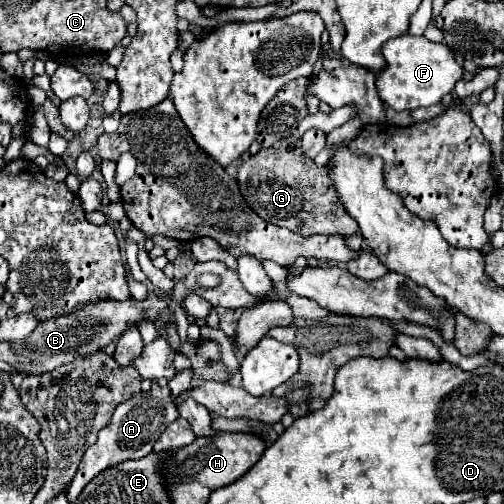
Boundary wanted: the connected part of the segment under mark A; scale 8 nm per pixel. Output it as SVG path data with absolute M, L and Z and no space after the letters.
M153 382L149 392L139 392L133 398L129 398L127 402L119 404L115 408L115 414L109 422L107 428L103 428L99 432L99 438L93 446L87 448L87 452L83 454L83 460L79 464L79 470L73 478L73 482L67 488L67 500L75 502L77 496L81 494L81 490L103 470L107 470L109 466L121 464L125 460L139 460L147 454L153 452L153 444L157 442L157 438L163 434L163 430L175 422L179 418L179 412L175 408L175 402L171 398L169 386L159 386L157 382Z

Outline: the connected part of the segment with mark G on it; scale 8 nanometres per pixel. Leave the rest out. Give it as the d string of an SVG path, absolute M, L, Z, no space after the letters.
M289 136L275 144L275 148L261 148L255 156L241 164L237 182L243 198L257 216L275 226L285 226L301 236L313 234L343 234L359 232L355 220L347 214L331 186L329 166L317 166L301 150L301 138Z

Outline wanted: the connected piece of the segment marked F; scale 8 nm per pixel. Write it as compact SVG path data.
M403 34L383 46L383 56L387 66L377 74L379 98L393 110L415 110L419 106L431 106L441 102L449 94L455 82L463 76L463 68L455 62L453 52L445 44L429 42L425 36Z

